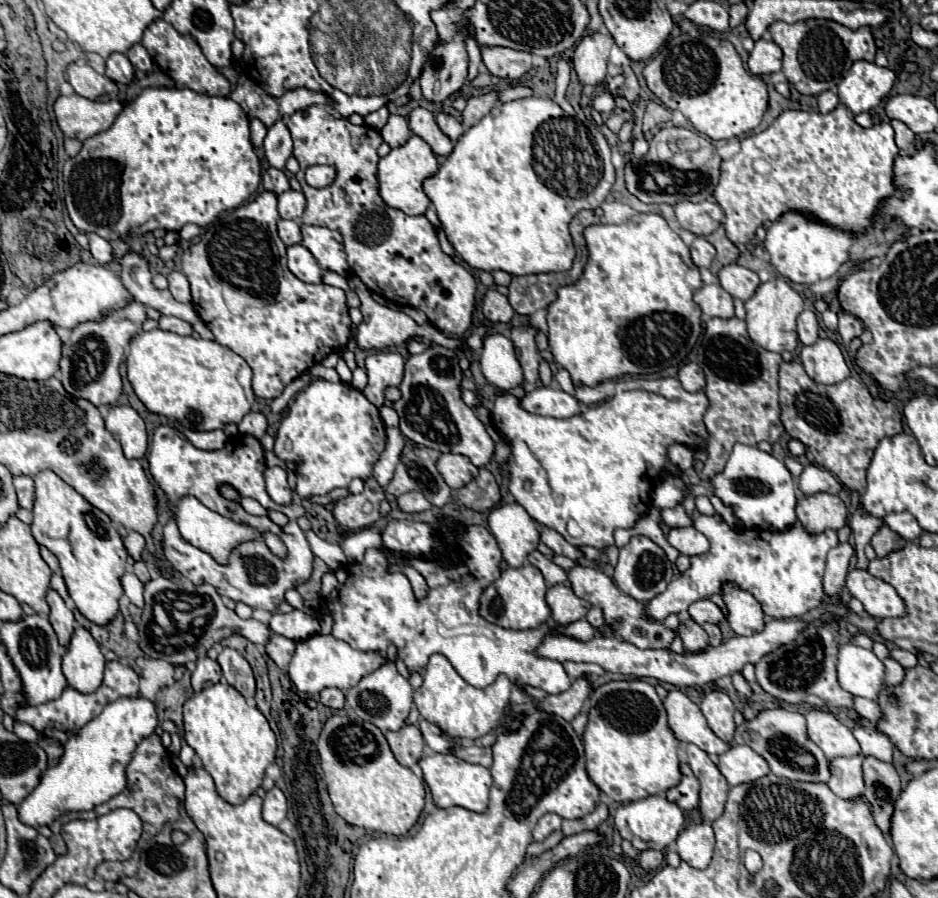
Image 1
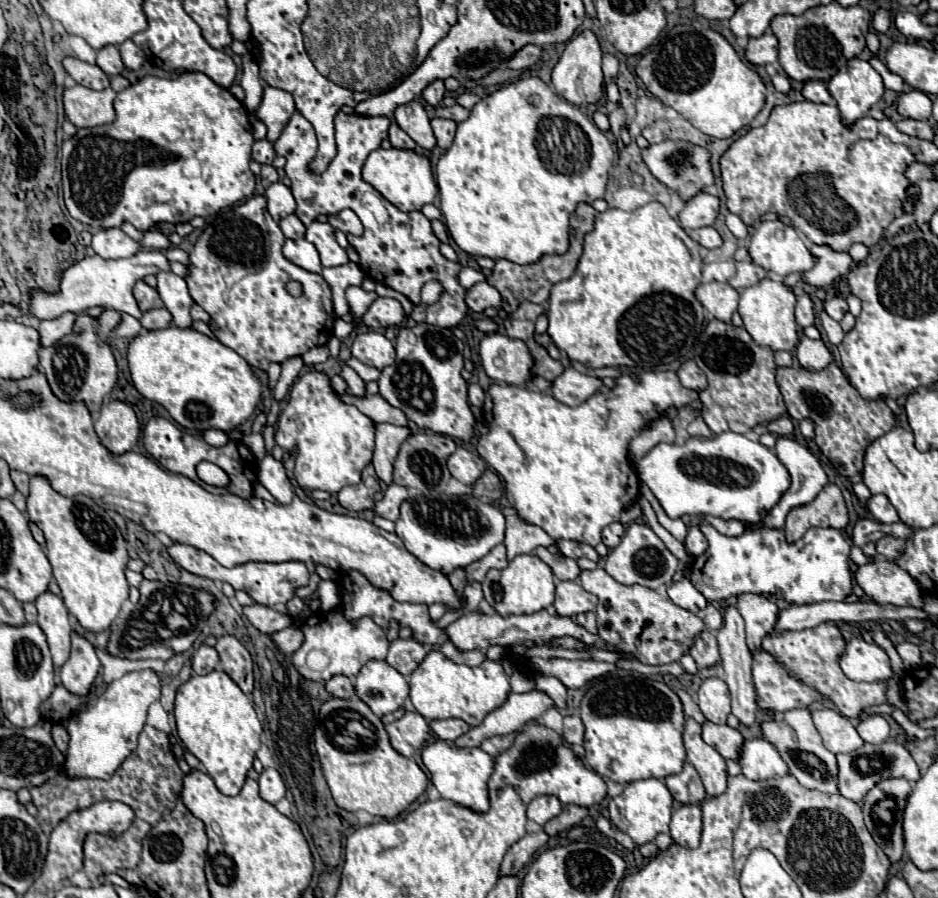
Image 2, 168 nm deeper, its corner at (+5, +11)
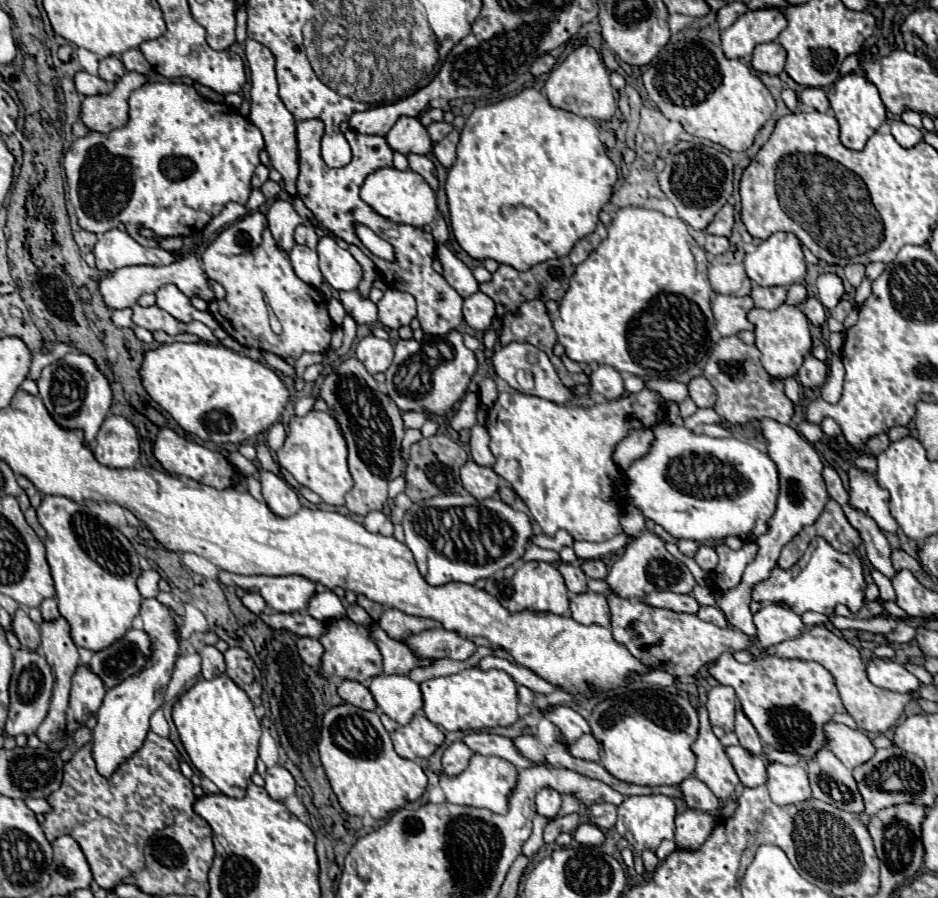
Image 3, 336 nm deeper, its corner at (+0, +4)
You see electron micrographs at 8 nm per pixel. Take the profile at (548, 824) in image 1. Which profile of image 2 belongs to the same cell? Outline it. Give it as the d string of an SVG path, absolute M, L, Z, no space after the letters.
M541 795L535 797L527 807L527 817L539 825L545 825L549 819L557 817L561 813L561 801L553 795Z

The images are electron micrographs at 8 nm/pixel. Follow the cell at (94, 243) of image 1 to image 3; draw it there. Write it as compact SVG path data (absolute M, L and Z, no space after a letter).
M118 228L102 234L98 244L94 246L96 266L102 272L114 272L122 266L136 266L136 264L170 264L176 260L170 252L162 248L146 248L138 244L128 232Z

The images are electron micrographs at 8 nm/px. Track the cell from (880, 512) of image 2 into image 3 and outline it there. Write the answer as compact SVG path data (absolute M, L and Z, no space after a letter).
M850 468L848 476L850 476L850 504L862 510L866 516L874 518L882 532L894 534L898 530L898 524L888 510L890 500L888 490L880 488L872 476L864 474L858 468Z

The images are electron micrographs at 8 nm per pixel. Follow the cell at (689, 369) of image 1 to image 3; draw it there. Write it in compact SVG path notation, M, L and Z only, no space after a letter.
M704 376L692 378L688 382L688 392L690 392L690 398L694 400L694 404L700 406L700 408L714 406L714 402L716 402L716 392L714 392L712 384Z

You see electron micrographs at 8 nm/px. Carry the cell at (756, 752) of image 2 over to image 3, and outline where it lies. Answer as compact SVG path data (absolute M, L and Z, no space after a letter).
M770 762L770 764L766 764L766 770L768 770L766 786L768 786L772 802L796 804L796 802L810 798L808 776L806 776L802 764L786 766L780 762Z

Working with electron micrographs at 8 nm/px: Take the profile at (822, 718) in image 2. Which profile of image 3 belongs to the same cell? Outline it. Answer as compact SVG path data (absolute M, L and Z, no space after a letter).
M826 722L824 738L828 750L832 750L834 756L850 770L868 762L876 752L870 738L862 730L852 730L844 724Z

